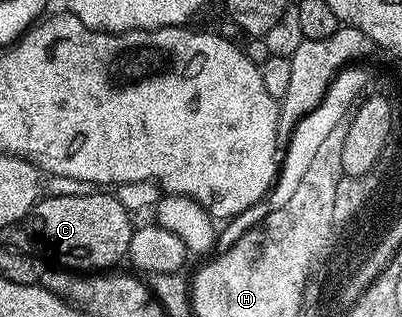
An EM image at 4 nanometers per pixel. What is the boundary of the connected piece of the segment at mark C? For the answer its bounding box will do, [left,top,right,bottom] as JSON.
[27,191,135,271]

